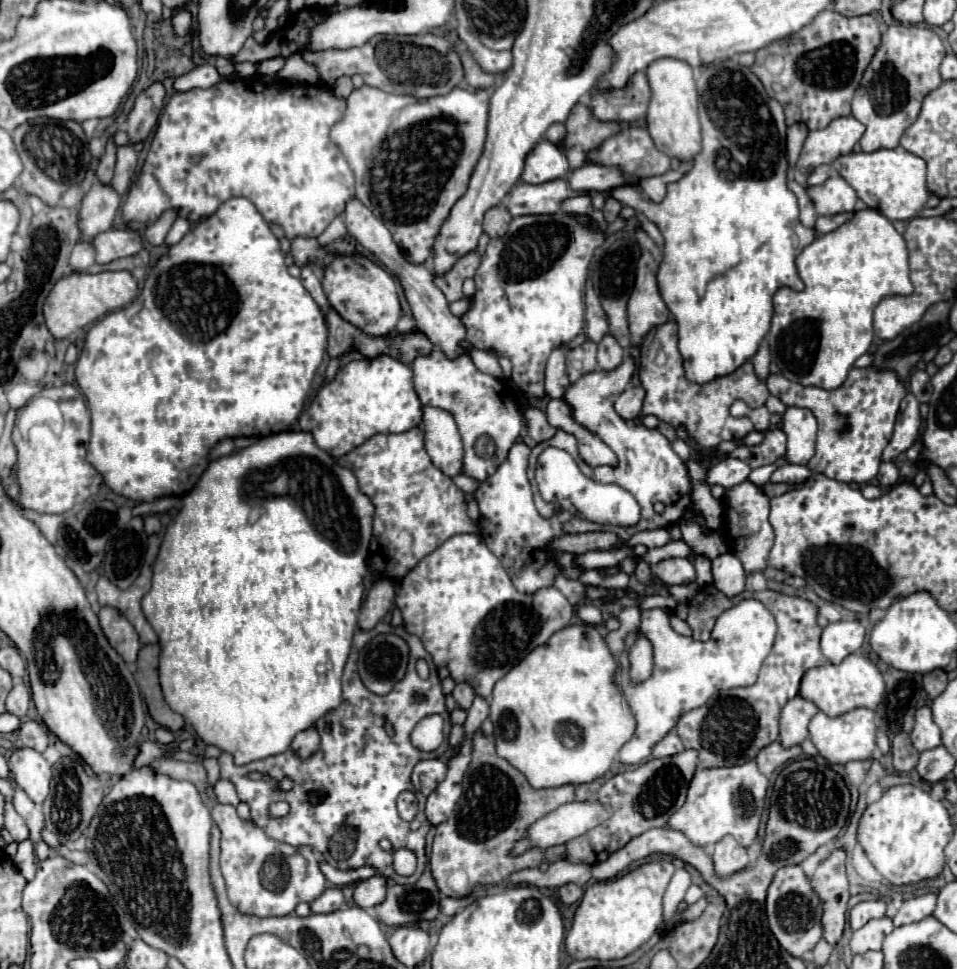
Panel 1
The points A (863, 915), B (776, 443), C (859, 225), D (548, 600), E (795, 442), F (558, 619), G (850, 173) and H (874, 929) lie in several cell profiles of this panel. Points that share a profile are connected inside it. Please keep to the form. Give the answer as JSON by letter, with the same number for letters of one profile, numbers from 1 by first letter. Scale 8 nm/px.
{"A":1,"B":2,"C":3,"D":4,"E":5,"F":4,"G":6,"H":7}

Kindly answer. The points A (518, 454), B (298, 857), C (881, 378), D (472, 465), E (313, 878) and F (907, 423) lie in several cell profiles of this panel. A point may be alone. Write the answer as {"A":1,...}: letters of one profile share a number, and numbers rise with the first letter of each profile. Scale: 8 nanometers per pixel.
{"A":1,"B":2,"C":3,"D":4,"E":2,"F":5}

